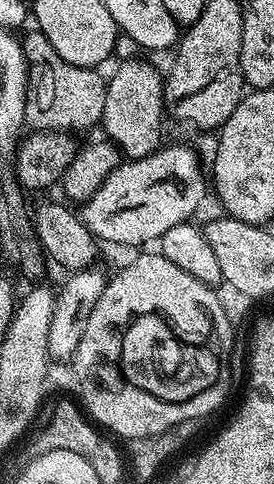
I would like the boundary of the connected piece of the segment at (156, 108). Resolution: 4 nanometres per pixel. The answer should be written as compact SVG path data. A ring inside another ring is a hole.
M127 58L115 68L107 80L105 110L101 121L102 135L110 140L127 160L143 159L153 154L164 143L163 116L165 105L163 90L165 76L147 60Z

